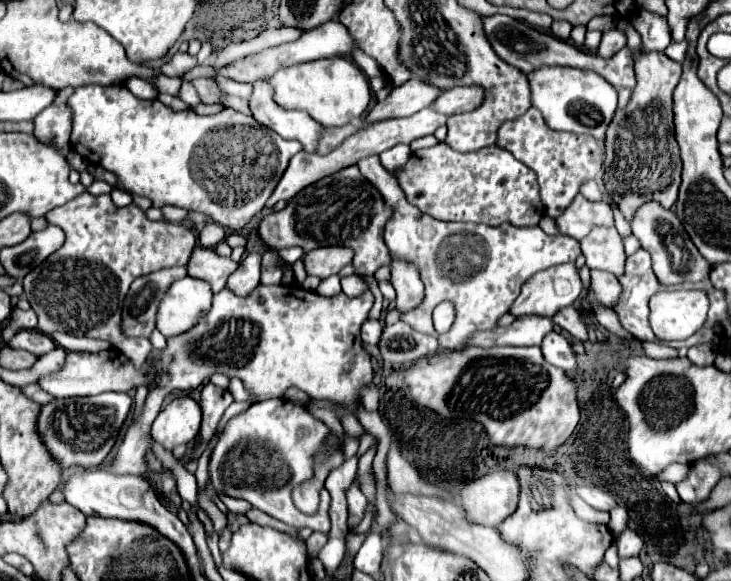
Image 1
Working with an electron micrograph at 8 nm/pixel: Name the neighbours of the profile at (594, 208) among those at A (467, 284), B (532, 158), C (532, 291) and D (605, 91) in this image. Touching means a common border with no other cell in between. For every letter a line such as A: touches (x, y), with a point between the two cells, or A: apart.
A: touches (569, 236)
B: touches (567, 206)
C: apart
D: apart

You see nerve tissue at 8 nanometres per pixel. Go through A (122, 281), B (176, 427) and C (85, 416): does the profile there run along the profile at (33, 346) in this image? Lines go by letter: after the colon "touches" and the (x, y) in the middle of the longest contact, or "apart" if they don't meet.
A: touches (43, 332)
B: apart
C: apart

